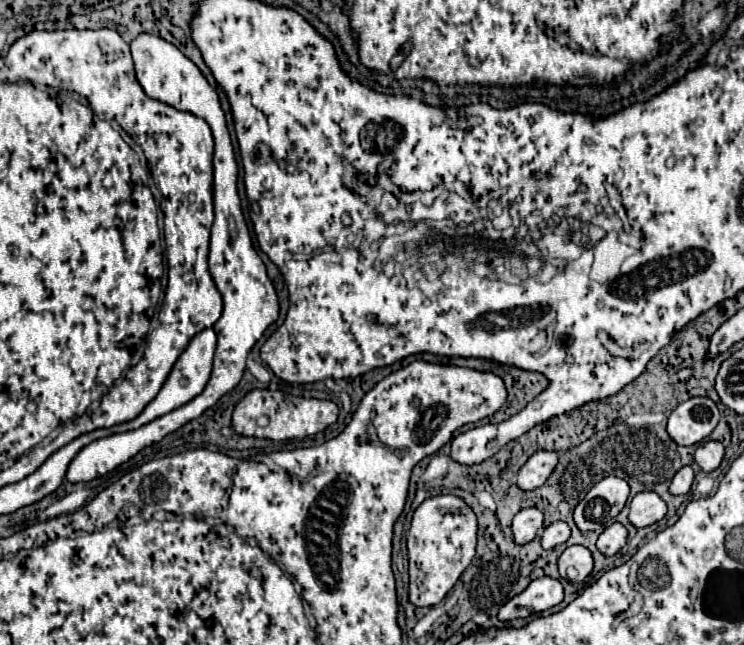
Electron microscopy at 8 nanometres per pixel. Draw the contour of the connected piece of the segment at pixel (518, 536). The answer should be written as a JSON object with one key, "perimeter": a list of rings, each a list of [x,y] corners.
{"perimeter":[[[528,507],[528,509],[522,509],[514,515],[514,521],[512,521],[512,531],[514,531],[514,539],[518,545],[524,545],[524,543],[530,543],[538,531],[542,529],[542,511],[536,509],[536,507]]]}

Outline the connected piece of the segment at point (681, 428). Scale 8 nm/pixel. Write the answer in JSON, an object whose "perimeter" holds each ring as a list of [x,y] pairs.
{"perimeter":[[[692,397],[670,413],[668,433],[678,445],[694,445],[714,431],[718,419],[720,413],[712,399]]]}

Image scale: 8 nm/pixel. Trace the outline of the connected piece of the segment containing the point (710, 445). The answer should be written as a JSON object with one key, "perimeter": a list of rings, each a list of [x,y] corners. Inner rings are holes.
{"perimeter":[[[704,441],[698,445],[698,449],[694,451],[694,461],[700,465],[702,471],[710,473],[714,469],[718,469],[720,461],[724,457],[724,445],[720,441]]]}

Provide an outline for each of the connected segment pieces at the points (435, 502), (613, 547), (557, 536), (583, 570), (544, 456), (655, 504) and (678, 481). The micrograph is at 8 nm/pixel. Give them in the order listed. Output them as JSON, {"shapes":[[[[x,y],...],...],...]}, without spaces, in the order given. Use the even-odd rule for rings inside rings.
{"shapes":[[[[454,495],[428,497],[412,517],[406,535],[408,561],[410,561],[410,601],[416,607],[432,607],[440,603],[454,587],[462,571],[470,565],[476,551],[476,515]]],[[[612,523],[598,537],[598,551],[604,555],[616,555],[626,543],[626,537],[628,537],[626,527],[622,523]]],[[[556,521],[556,523],[548,525],[548,527],[544,527],[540,539],[542,539],[544,549],[552,549],[552,547],[556,547],[560,543],[566,543],[568,537],[570,537],[570,527],[564,521]]],[[[582,545],[566,547],[558,559],[558,569],[560,577],[572,583],[582,583],[592,571],[592,553]]],[[[540,449],[536,451],[518,471],[518,481],[516,485],[524,491],[532,491],[538,489],[540,485],[546,483],[546,479],[550,477],[550,473],[554,471],[558,463],[558,453],[556,451],[546,451]]],[[[654,491],[636,493],[630,503],[630,523],[634,527],[648,527],[666,515],[666,503]]],[[[682,467],[682,469],[674,475],[674,479],[672,479],[672,483],[670,483],[670,493],[672,493],[672,495],[684,495],[684,493],[688,493],[692,481],[694,481],[694,471],[692,471],[692,467]]]]}

